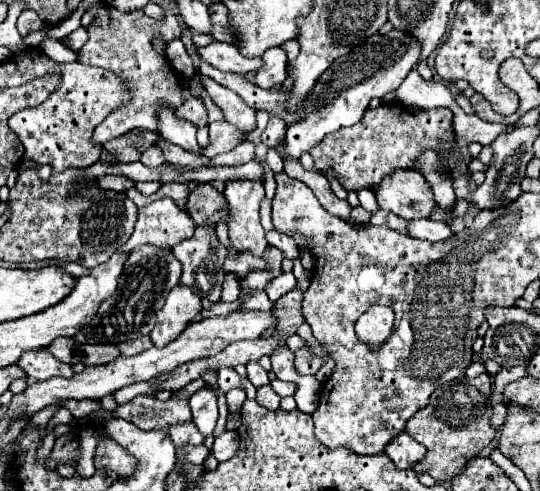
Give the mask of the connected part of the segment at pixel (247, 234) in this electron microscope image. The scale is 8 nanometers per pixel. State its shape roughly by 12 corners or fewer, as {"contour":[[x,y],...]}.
{"contour":[[228,180],[234,250],[262,256],[268,242],[260,180]]}

